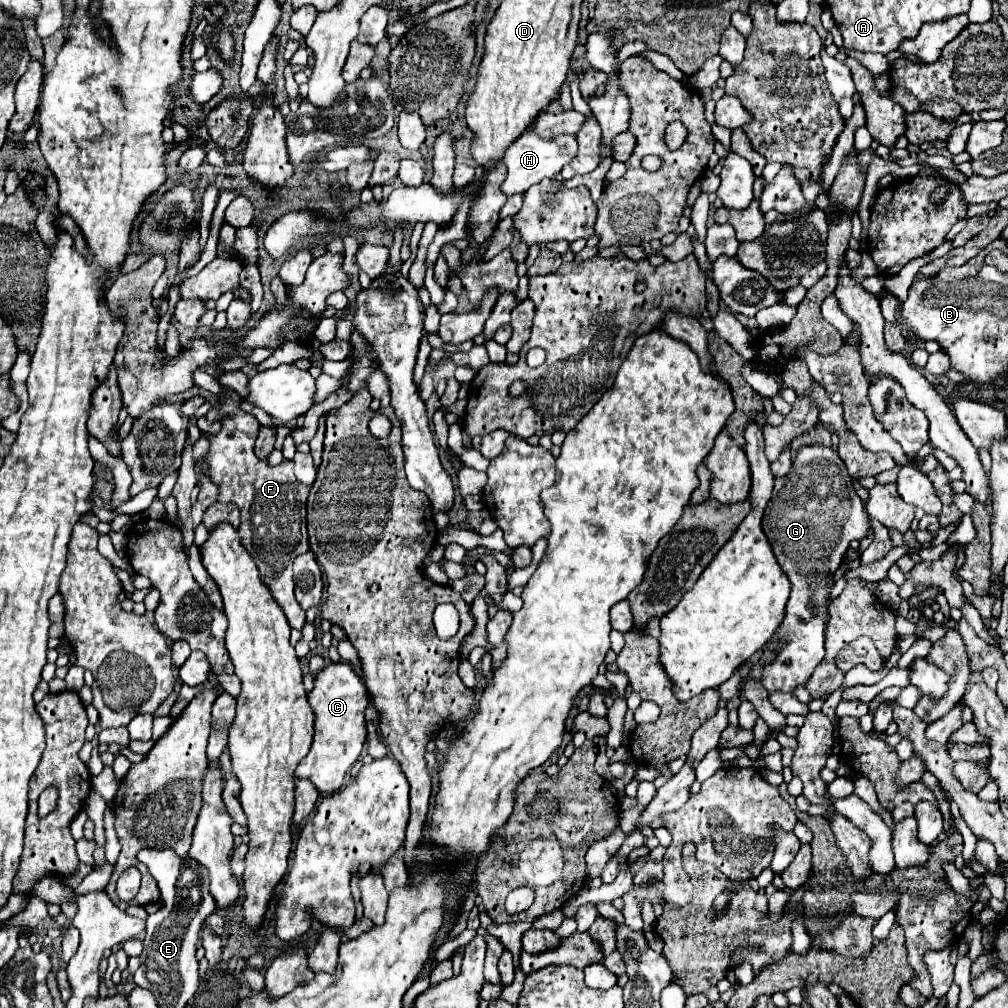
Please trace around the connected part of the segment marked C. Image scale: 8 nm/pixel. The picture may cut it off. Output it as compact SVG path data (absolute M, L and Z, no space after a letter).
M336 662L324 666L314 680L314 690L308 694L308 702L316 714L314 742L308 756L298 764L296 778L308 778L322 794L332 794L342 788L346 772L358 760L366 742L364 710L370 702L370 694L362 678L348 662Z

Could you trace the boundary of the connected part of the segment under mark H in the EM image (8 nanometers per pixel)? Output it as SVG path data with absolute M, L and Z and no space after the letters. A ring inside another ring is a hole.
M532 130L524 132L508 150L504 156L504 166L508 168L508 178L502 184L502 192L506 192L506 196L518 194L518 192L526 192L532 184L538 184L544 178L554 178L578 152L578 144L576 144L576 134L562 134L556 136L552 140L542 140L538 134L534 134Z

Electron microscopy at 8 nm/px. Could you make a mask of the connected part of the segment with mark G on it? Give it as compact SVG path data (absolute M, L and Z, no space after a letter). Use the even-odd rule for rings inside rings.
M802 446L792 460L790 474L776 476L774 480L772 498L764 510L762 528L780 568L792 584L786 616L774 634L776 642L770 648L776 656L762 668L762 684L768 692L790 692L798 684L806 684L826 654L824 628L828 620L834 572L844 562L850 542L860 542L872 534L872 524L866 516L864 502L860 502L854 490L854 480L838 452L826 446ZM780 638L784 640L782 648L778 644Z

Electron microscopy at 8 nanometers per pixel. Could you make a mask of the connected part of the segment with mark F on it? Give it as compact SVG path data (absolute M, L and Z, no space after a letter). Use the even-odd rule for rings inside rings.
M224 386L223 389L226 395L219 399L221 406L211 408L206 416L211 423L220 420L221 428L218 434L204 434L204 438L210 442L204 462L208 466L210 480L218 486L218 502L232 502L242 514L238 534L244 548L256 560L262 582L268 586L272 598L286 614L288 624L296 630L302 630L302 624L306 622L306 610L302 610L294 598L292 560L310 550L306 532L306 498L310 486L304 486L296 480L290 460L282 460L282 464L270 468L268 460L260 460L254 454L254 442L260 424L252 414L240 410L240 398L235 392Z

